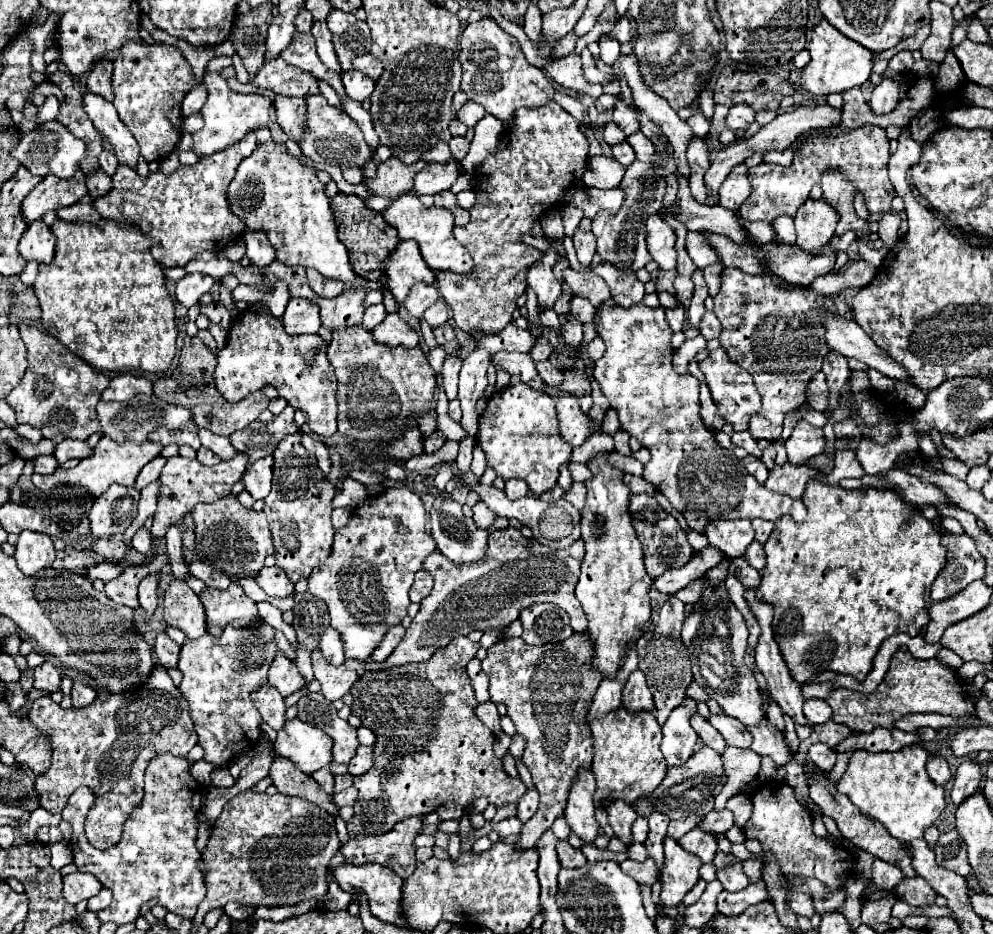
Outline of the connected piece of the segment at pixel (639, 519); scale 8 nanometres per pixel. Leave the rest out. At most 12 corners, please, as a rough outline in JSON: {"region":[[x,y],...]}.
{"region":[[633,494],[631,516],[651,578],[689,562],[683,528],[653,496]]}

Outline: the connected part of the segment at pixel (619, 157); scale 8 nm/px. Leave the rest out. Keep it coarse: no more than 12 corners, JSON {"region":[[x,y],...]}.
{"region":[[627,142],[611,146],[611,154],[623,166],[635,160]]}

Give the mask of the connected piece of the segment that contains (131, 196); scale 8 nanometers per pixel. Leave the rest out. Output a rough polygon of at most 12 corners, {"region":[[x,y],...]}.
{"region":[[255,132],[141,178],[119,166],[93,206],[141,224],[163,268],[241,238],[227,186]]}

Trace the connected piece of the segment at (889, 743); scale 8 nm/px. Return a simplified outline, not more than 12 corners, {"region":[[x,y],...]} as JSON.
{"region":[[897,728],[853,734],[839,752],[895,752],[915,744],[917,734]]}

